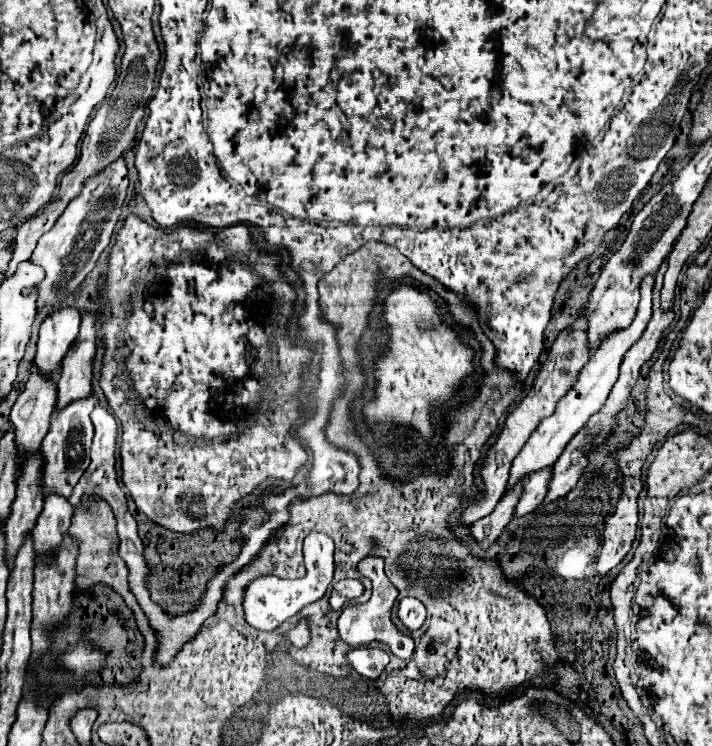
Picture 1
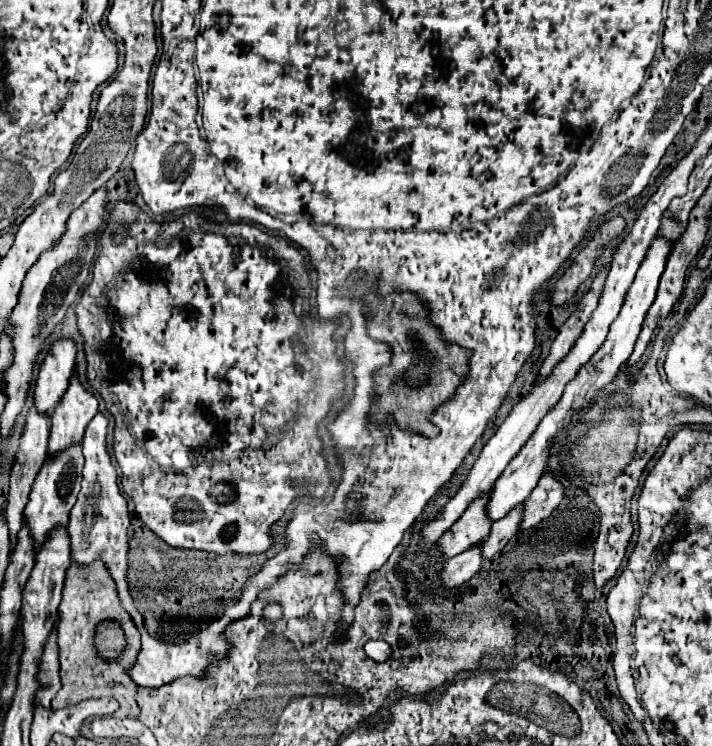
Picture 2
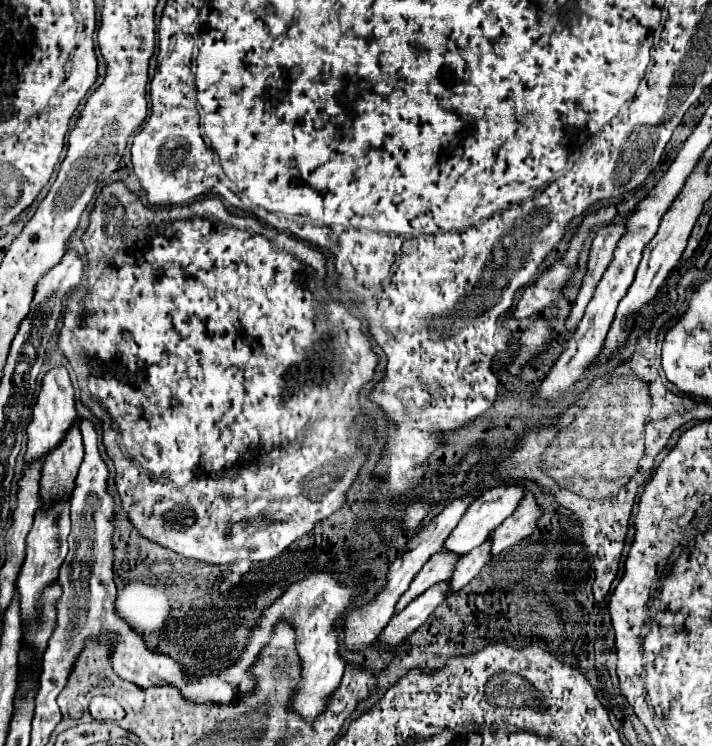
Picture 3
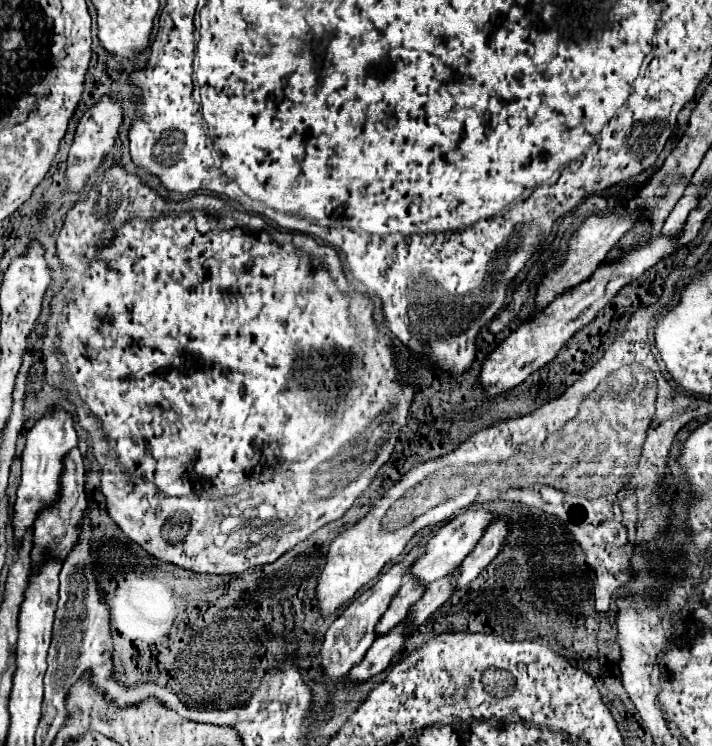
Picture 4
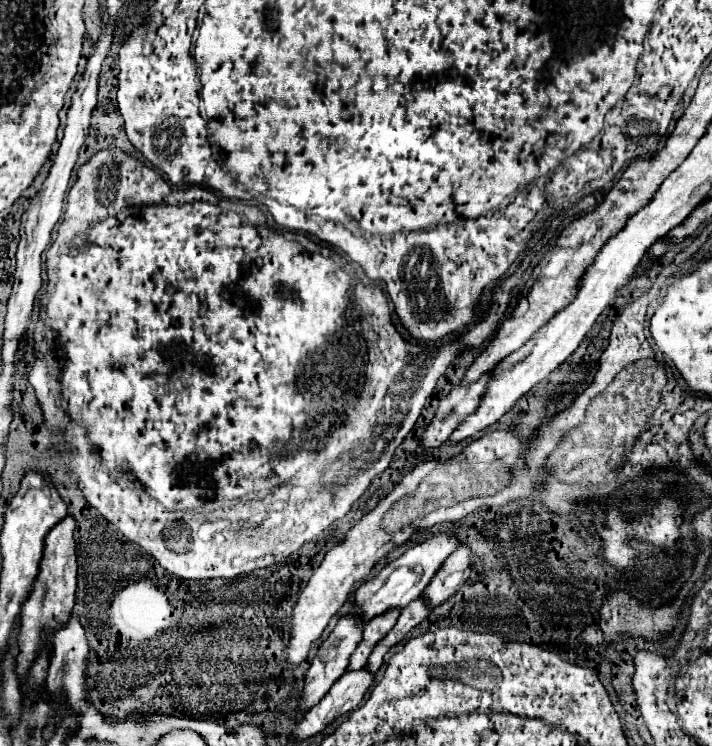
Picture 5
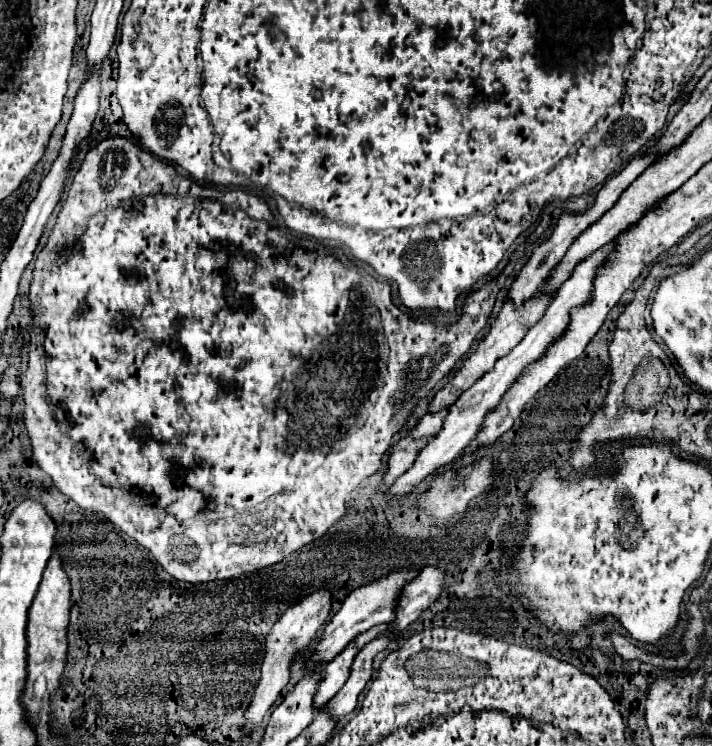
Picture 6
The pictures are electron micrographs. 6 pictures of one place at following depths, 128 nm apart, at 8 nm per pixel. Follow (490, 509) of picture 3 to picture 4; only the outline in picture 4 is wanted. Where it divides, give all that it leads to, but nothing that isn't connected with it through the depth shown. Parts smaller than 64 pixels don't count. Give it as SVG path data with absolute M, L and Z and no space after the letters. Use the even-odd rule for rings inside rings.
M466 510L460 516L448 520L440 528L436 528L436 532L426 542L424 554L420 558L416 558L414 564L410 566L408 576L420 580L424 586L428 586L430 582L434 582L442 576L448 576L452 572L452 568L456 568L456 564L460 564L460 560L464 560L464 556L468 556L468 552L472 552L472 544L476 544L476 540L480 540L480 534L484 534L484 528L490 524L490 520L492 520L490 512Z

